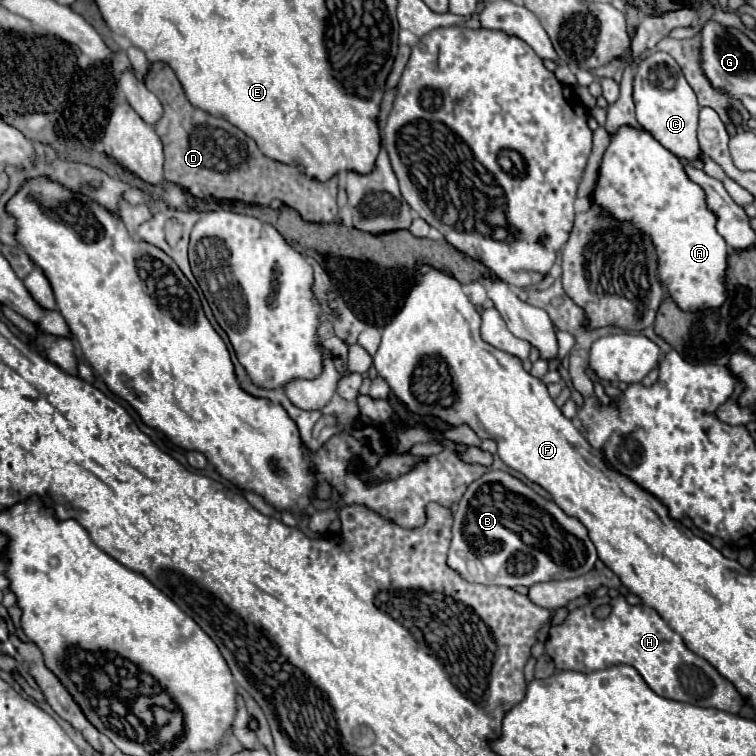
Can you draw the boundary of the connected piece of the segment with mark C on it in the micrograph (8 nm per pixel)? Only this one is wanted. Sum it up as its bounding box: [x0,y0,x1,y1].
[634,52,700,162]

